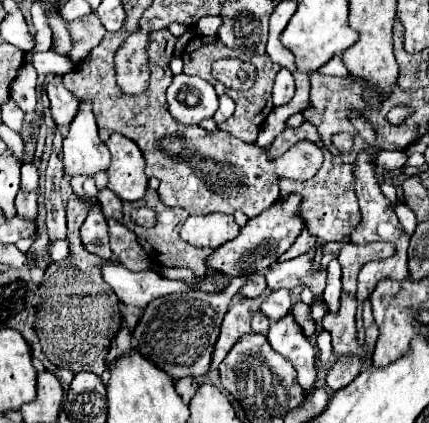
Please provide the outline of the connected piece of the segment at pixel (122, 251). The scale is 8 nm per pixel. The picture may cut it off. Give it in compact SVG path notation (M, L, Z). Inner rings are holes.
M109 218L109 234L111 234L111 250L115 258L129 270L147 270L151 268L149 256L143 246L137 242L137 236L127 230L123 224Z

